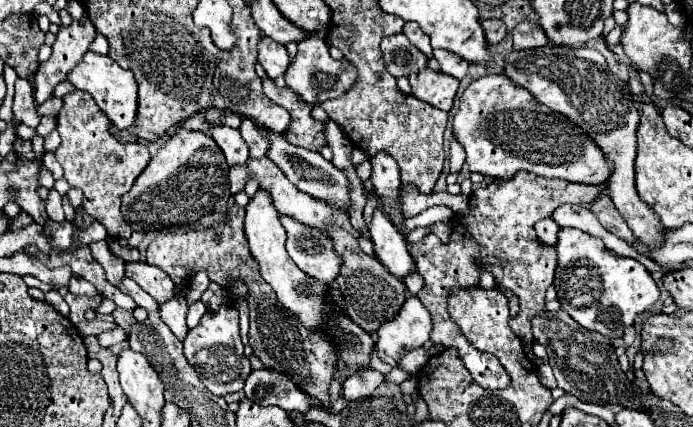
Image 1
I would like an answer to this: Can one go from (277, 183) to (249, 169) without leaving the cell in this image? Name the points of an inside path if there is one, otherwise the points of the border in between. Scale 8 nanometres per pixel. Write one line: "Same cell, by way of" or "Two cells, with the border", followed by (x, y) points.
Same cell, by way of (265, 174)

